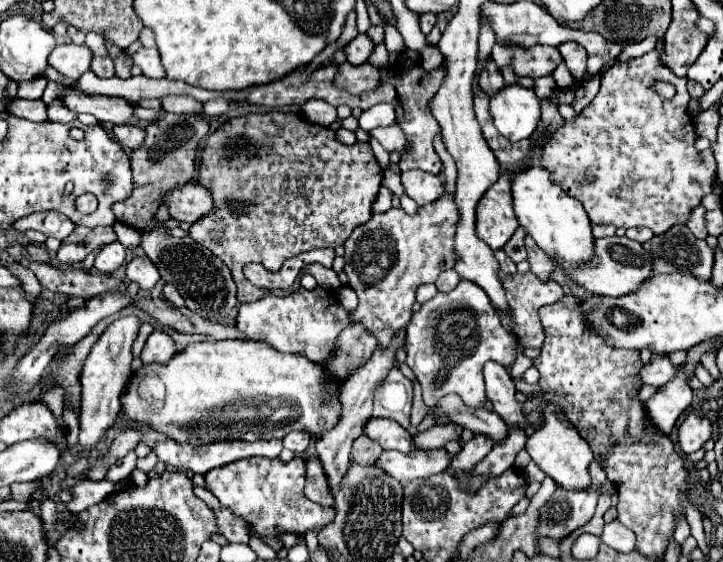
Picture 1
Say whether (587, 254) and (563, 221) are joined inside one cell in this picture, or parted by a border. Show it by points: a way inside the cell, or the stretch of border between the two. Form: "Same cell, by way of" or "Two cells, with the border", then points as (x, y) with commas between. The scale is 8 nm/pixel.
Same cell, by way of (568, 241)

